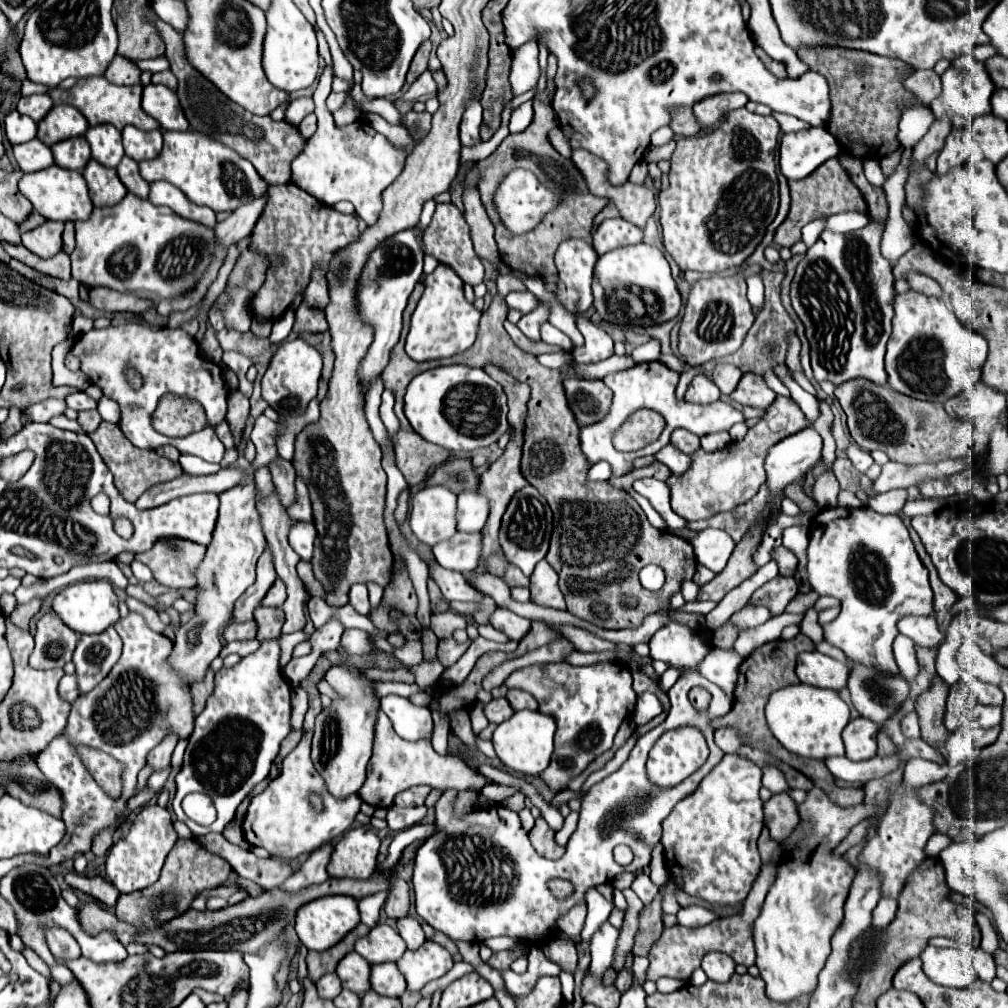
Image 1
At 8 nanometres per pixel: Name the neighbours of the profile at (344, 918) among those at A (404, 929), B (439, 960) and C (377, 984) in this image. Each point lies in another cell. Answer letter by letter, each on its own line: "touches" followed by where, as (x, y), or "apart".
A: apart
B: apart
C: apart

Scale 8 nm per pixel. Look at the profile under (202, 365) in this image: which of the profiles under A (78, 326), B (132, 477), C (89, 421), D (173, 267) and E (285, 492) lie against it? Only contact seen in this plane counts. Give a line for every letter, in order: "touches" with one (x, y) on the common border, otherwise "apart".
A: touches (85, 332)
B: touches (127, 437)
C: touches (99, 414)
D: apart
E: apart

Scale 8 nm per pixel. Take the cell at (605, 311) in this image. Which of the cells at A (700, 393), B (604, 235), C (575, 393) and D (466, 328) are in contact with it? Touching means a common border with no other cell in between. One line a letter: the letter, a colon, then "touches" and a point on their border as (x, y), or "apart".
A: apart
B: touches (620, 246)
C: apart
D: apart

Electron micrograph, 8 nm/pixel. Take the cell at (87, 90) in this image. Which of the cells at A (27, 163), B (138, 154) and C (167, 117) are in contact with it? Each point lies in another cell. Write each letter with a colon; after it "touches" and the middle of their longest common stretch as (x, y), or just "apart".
A: apart
B: touches (138, 128)
C: touches (145, 111)

